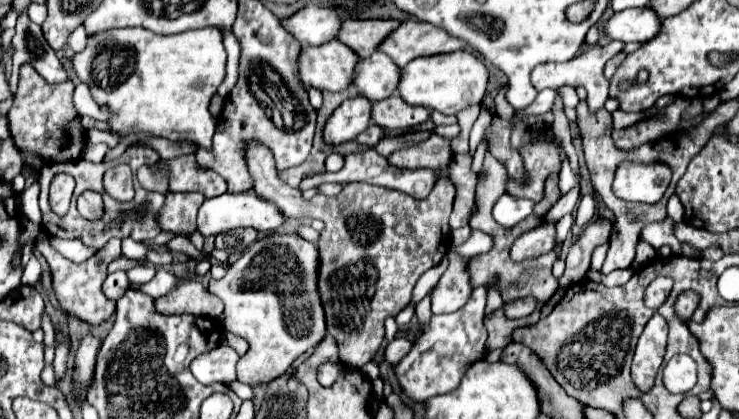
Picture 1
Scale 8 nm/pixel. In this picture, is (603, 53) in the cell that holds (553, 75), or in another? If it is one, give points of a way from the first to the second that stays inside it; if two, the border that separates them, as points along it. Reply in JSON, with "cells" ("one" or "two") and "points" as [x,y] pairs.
{"cells":"one","points":[[580,66]]}

